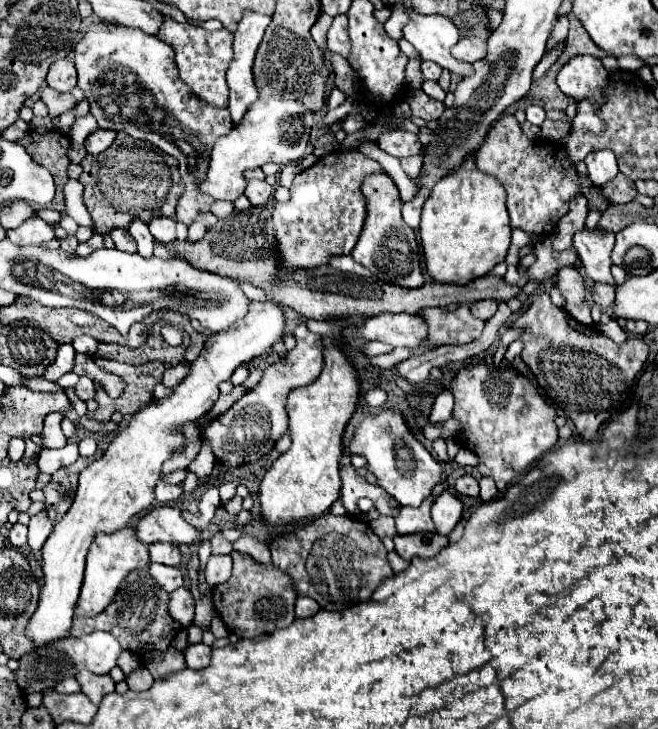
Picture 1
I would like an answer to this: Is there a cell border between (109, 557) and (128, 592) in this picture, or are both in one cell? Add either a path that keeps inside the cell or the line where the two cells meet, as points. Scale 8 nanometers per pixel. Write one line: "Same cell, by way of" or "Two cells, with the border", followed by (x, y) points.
Two cells, with the border (74, 614), (90, 617), (102, 613), (114, 601), (124, 578), (133, 569), (150, 566)

